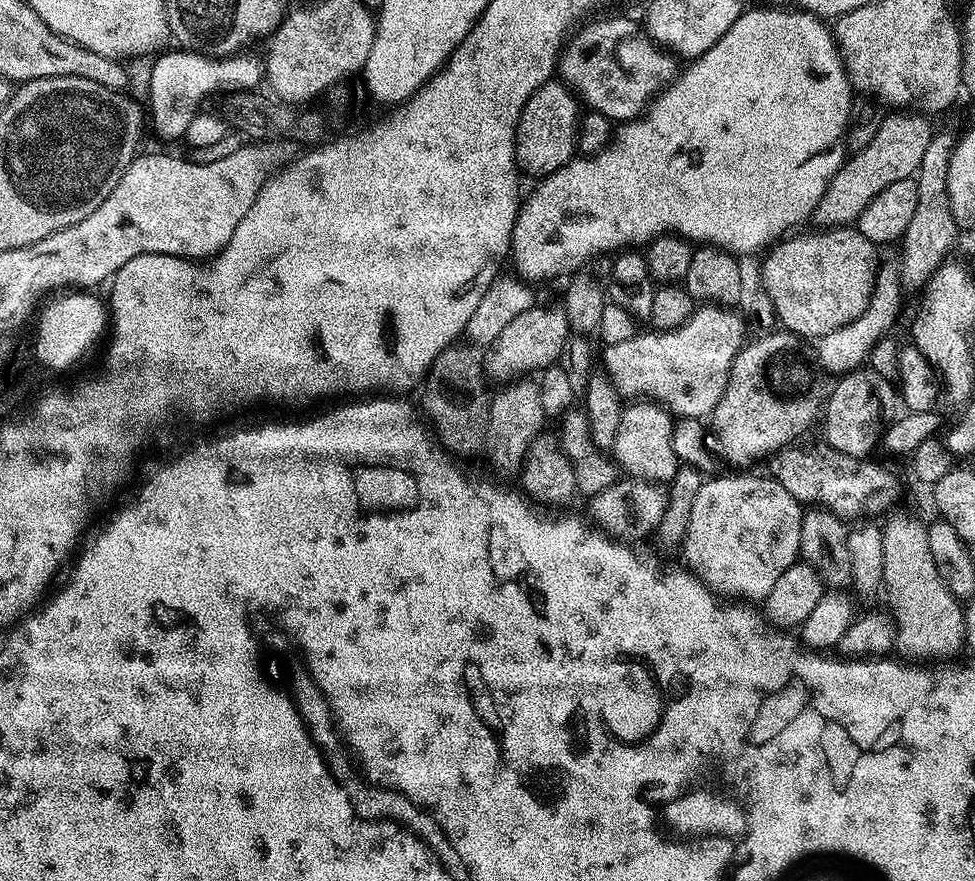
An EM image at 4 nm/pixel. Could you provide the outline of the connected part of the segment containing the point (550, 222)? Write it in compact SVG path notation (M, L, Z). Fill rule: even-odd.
M787 7L781 8L752 8L741 11L740 17L734 22L734 26L730 26L730 30L726 30L726 34L722 34L722 38L718 38L718 42L714 42L714 46L710 46L710 50L706 50L706 54L695 57L691 61L692 64L688 69L681 71L676 79L659 93L649 103L648 107L644 109L643 113L634 120L625 120L613 131L612 139L608 141L606 147L600 152L591 154L580 154L568 161L566 166L562 166L558 170L554 170L554 174L543 177L539 181L540 184L532 193L523 197L520 205L520 212L516 215L514 222L514 230L512 231L512 247L510 249L510 264L513 264L515 275L525 282L533 282L532 280L552 280L555 276L567 277L569 274L575 273L577 270L583 269L585 265L596 259L598 256L605 254L616 254L621 250L636 250L641 246L647 246L652 241L658 239L660 236L667 236L669 234L674 236L683 236L685 240L691 242L696 246L711 246L714 248L721 248L723 252L731 252L733 254L741 254L740 252L756 252L759 248L767 249L773 242L779 241L785 234L791 233L792 227L795 224L800 224L811 221L812 211L814 206L818 206L818 201L821 200L822 194L826 194L826 186L830 186L830 178L834 178L834 174L844 163L846 159L846 149L844 147L844 134L848 131L848 115L854 106L854 89L852 83L848 80L848 75L844 73L844 64L840 60L840 52L836 49L836 42L833 33L830 31L823 19L818 16L813 16L810 12L802 12L799 10L789 10Z

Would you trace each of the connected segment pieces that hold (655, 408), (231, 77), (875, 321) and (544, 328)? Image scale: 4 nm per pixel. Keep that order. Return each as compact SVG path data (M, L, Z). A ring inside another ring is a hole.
M638 400L631 404L625 407L614 446L610 450L613 460L625 475L633 479L669 483L680 465L673 450L674 418L663 405L653 401Z
M187 50L175 51L165 51L155 57L157 70L164 72L156 80L156 117L152 120L152 128L160 140L184 140L186 126L190 126L190 122L198 115L199 104L207 92L227 94L237 90L256 90L261 87L266 76L264 60L248 56L252 54L213 58Z
M884 263L877 269L876 286L872 291L870 302L866 310L854 322L842 326L838 330L830 330L830 334L819 337L816 348L816 356L820 364L828 372L833 372L833 377L839 378L845 373L863 368L868 364L868 356L874 350L874 346L893 331L896 319L900 316L900 270L895 263Z
M533 306L526 310L526 314L518 314L518 318L514 318L514 322L510 322L510 326L506 326L506 330L502 330L502 334L498 334L498 338L487 345L482 359L484 374L489 381L516 382L531 377L528 376L531 372L539 373L559 361L570 335L568 320L559 307L540 307Z

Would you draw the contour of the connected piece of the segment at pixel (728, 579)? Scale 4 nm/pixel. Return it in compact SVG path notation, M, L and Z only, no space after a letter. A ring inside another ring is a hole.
M728 474L732 476L716 476L713 480L705 479L698 490L698 494L694 497L693 506L691 507L689 528L685 532L685 538L682 543L682 551L688 559L687 567L692 575L698 577L711 592L715 592L721 598L731 598L736 602L760 602L765 596L770 594L774 582L778 582L778 578L782 578L782 574L790 565L797 563L800 556L800 539L802 538L802 518L805 509L790 494L790 490L786 490L786 486L782 486L779 480L768 476L748 476L752 474Z

